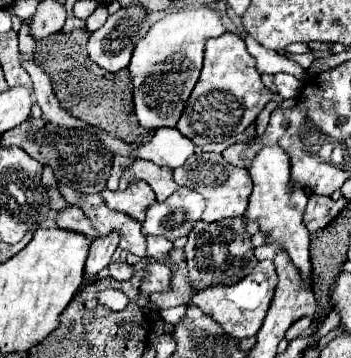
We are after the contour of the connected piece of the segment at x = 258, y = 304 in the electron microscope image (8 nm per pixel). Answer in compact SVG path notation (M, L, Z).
M262 260L256 264L256 270L252 274L248 274L246 278L242 278L240 282L232 286L212 286L212 288L196 292L192 298L192 304L196 304L198 308L202 308L202 312L210 314L218 324L222 324L222 328L230 336L242 340L242 338L250 338L258 334L266 318L266 312L270 308L276 284L278 284L278 276L276 276L272 260Z

